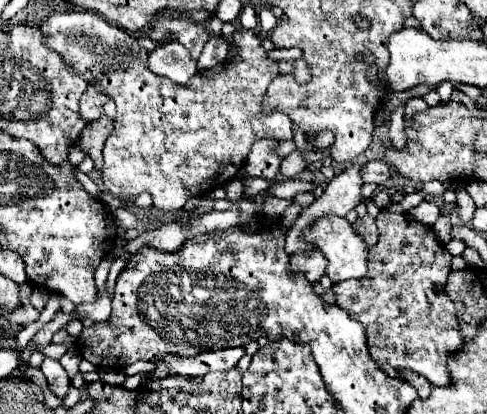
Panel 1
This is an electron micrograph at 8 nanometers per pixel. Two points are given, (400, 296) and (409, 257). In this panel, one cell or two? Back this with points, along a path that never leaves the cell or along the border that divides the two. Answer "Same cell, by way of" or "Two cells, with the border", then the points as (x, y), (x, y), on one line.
Same cell, by way of (403, 266)

